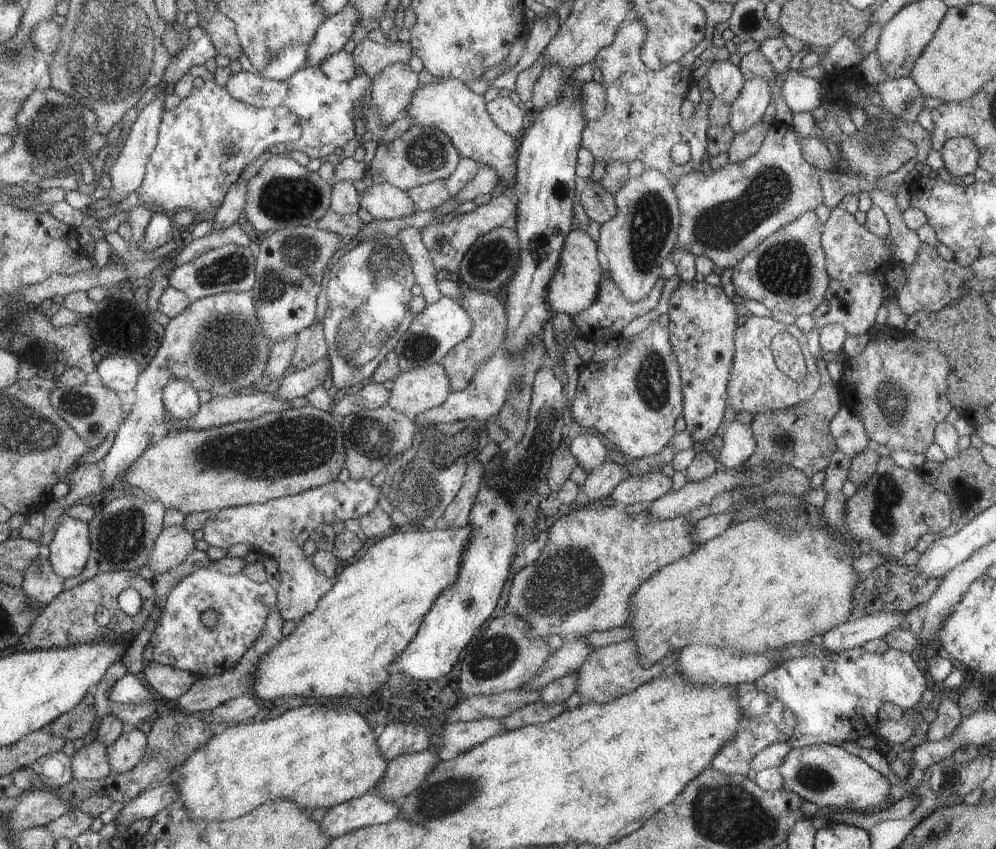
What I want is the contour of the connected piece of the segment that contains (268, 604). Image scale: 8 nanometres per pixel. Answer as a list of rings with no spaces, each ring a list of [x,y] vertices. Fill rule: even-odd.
[[[214,565],[186,575],[167,596],[163,615],[157,622],[150,643],[153,644],[153,660],[163,665],[170,665],[191,672],[199,677],[215,677],[232,670],[242,660],[244,650],[248,650],[258,640],[258,634],[263,632],[272,606],[278,602],[278,594],[270,583],[257,583],[249,579],[244,573],[225,575]],[[206,610],[214,610],[217,620],[213,628],[206,627],[202,622],[202,614]]]

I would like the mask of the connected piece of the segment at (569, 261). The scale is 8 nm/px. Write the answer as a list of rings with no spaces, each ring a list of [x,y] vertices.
[[[581,226],[576,230],[571,230],[567,236],[567,245],[564,246],[561,255],[559,270],[548,285],[547,298],[551,309],[556,313],[566,313],[572,316],[592,306],[598,300],[598,284],[602,280],[602,272],[604,270],[596,258],[594,240],[586,232],[582,232]]]

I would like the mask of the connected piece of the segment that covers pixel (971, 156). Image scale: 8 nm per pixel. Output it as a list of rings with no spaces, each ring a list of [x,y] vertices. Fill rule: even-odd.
[[[969,138],[948,139],[939,151],[942,154],[944,166],[952,176],[968,176],[978,167],[980,151]]]

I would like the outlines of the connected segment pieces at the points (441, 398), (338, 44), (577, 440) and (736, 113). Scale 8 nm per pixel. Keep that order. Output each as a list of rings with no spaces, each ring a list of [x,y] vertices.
[[[441,362],[402,371],[392,382],[387,406],[414,420],[420,413],[443,404],[452,391]]]
[[[350,3],[340,12],[326,18],[308,47],[307,60],[321,64],[341,51],[354,34],[354,27],[360,20],[362,20],[360,13]]]
[[[571,434],[569,451],[577,465],[589,475],[608,460],[608,452],[604,444],[593,434]]]
[[[754,77],[746,81],[740,94],[731,104],[728,126],[735,134],[744,134],[754,125],[758,125],[772,102],[774,90],[772,80],[764,77]]]

